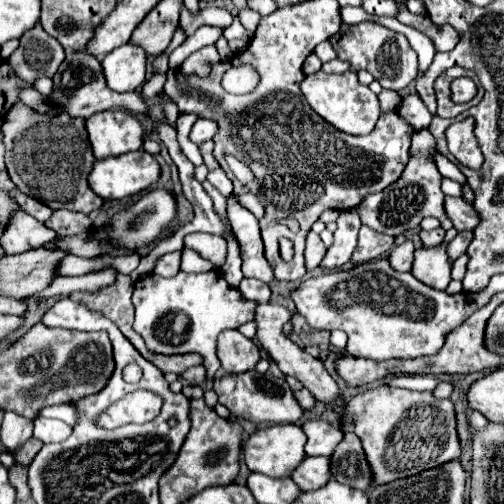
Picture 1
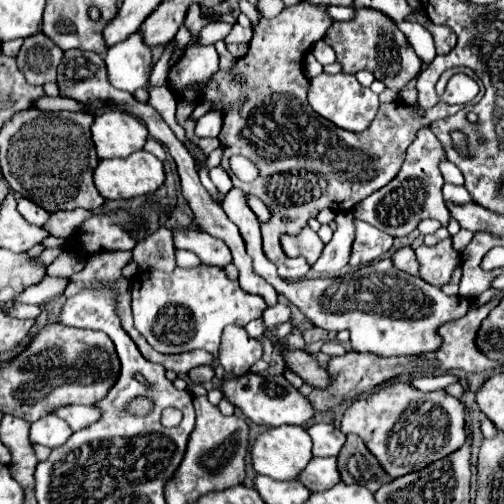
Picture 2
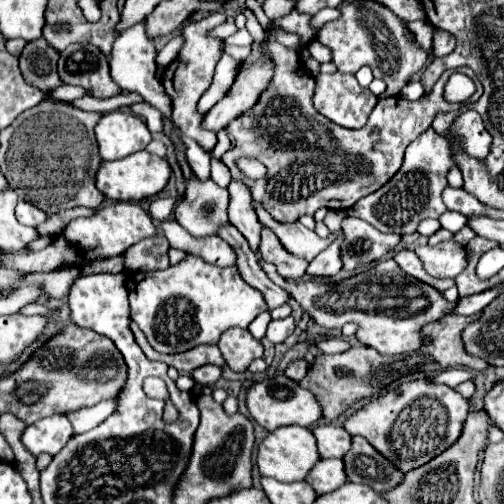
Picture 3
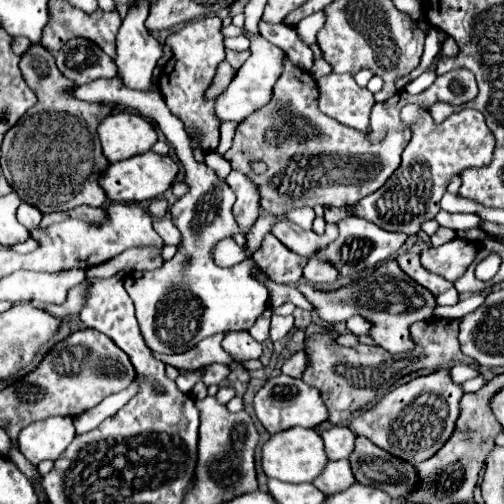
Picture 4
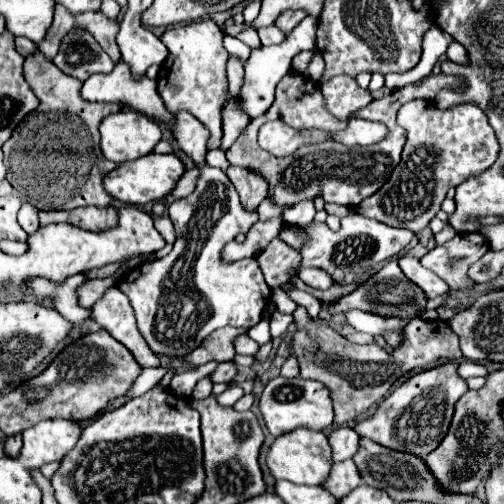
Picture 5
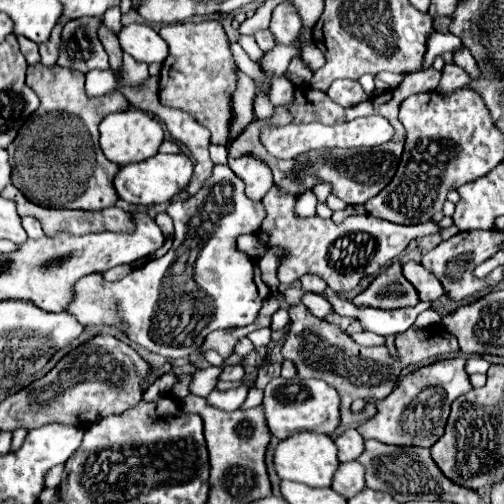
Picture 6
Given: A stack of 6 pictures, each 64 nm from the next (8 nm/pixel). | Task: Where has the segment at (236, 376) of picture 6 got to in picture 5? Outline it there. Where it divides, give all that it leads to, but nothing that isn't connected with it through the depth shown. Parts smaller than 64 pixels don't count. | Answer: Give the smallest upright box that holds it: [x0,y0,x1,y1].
[210,362,238,382]

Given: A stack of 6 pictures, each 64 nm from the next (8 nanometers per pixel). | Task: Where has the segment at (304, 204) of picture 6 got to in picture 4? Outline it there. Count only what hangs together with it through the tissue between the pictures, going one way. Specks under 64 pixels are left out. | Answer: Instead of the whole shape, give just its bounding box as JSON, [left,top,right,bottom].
[286,208,314,228]

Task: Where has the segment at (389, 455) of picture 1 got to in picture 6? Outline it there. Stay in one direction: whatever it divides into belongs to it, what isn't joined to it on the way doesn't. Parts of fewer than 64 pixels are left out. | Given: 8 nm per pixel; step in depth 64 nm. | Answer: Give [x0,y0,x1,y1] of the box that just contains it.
[358,358,472,448]

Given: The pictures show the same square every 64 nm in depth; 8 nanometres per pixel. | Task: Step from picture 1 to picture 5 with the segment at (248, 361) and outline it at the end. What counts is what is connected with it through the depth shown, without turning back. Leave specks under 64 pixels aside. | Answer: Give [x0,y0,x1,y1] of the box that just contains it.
[234,334,258,356]

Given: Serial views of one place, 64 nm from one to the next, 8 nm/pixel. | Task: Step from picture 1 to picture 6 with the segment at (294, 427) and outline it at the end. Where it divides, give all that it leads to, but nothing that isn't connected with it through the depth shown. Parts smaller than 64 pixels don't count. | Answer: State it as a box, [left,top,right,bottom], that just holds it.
[274,432,340,488]

